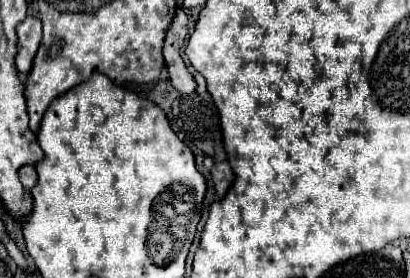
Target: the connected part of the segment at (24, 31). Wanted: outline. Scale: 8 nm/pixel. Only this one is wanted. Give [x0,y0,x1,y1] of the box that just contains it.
[16,17,42,73]

